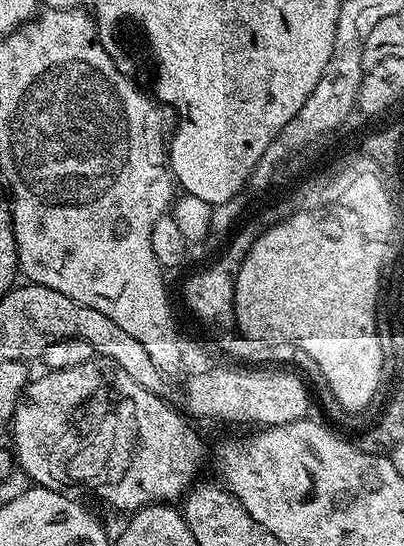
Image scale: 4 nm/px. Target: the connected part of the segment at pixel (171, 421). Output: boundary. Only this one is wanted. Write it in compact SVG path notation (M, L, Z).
M136 383L128 385L125 395L132 397L132 405L136 405L140 433L134 443L132 462L112 497L113 503L120 509L135 511L145 505L179 502L197 480L200 453L196 450L195 431L163 401L161 394L146 391Z

